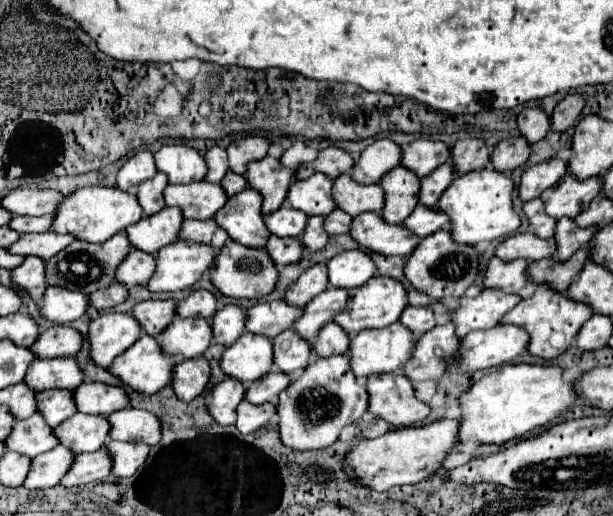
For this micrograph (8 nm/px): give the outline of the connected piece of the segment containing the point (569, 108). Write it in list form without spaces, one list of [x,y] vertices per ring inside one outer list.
[[[578,93],[568,95],[566,99],[562,99],[556,105],[556,109],[552,113],[552,127],[556,131],[570,129],[576,123],[578,115],[582,113],[582,107],[584,107],[584,97],[582,95],[578,95]]]

